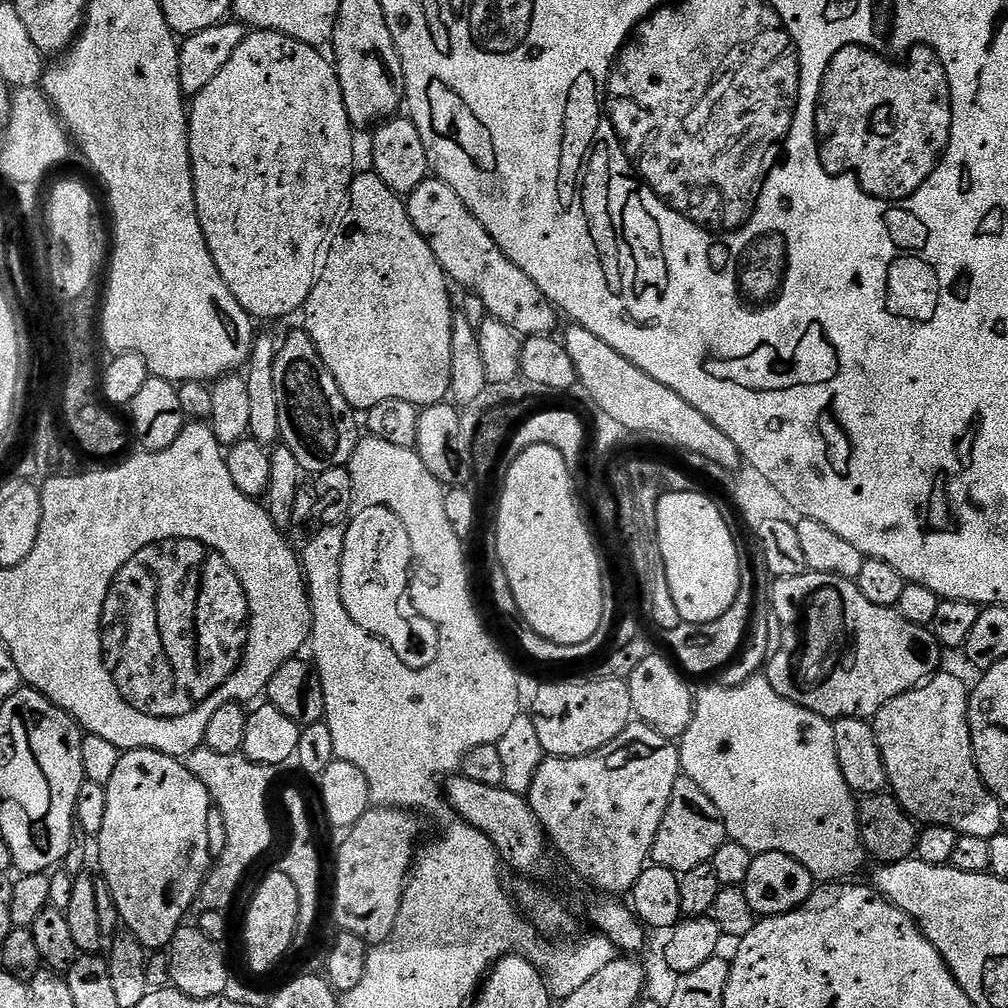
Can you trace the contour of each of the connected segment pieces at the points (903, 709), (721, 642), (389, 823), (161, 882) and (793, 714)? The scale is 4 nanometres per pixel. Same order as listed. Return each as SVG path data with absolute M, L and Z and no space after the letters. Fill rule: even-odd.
M947 670L941 671L932 679L924 681L919 688L912 688L882 706L882 710L874 717L874 727L878 750L882 750L882 762L886 766L888 788L913 820L925 825L937 824L953 828L962 836L992 840L1001 835L1000 827L1005 809L984 784L984 779L976 768L976 759L972 753L972 735L968 725L969 695L969 685L964 685Z
M748 562L740 565L738 598L734 602L734 606L730 606L730 610L726 610L726 614L722 614L722 618L705 624L686 624L681 622L674 630L667 632L666 640L668 640L669 648L667 651L671 653L675 663L689 677L708 676L711 672L716 672L719 668L726 667L739 654L740 647L743 646L744 639L747 638L748 631L754 624L754 620L744 620L744 593L746 592L751 592L755 596L758 592L756 572L748 565Z
M369 807L360 821L353 828L347 829L345 836L348 837L340 844L340 853L336 856L336 905L332 912L343 931L362 937L369 945L375 946L387 940L396 925L400 913L400 897L404 894L414 867L416 839L420 836L420 824L415 818L411 811L402 808Z
M134 748L125 751L118 762L118 770L114 770L114 778L110 778L110 782L106 785L108 790L108 806L106 808L106 822L102 824L102 830L98 837L100 842L100 859L98 863L99 870L104 871L102 876L103 883L110 886L112 897L116 903L117 910L120 911L120 919L123 927L129 928L131 935L139 940L148 950L164 950L169 947L174 938L174 934L185 923L184 915L191 910L192 904L197 903L200 895L200 889L204 886L204 881L214 863L214 848L212 852L212 820L214 824L214 805L212 796L206 790L206 786L202 786L202 782L198 782L198 778L194 774L190 774L190 770L177 757L167 756L161 752L154 750L146 750L145 748Z
M767 675L752 676L749 680L744 680L741 684L736 684L733 688L723 688L716 684L713 688L704 688L697 691L694 696L696 709L694 718L686 730L686 734L678 741L680 749L680 767L683 775L689 776L698 786L702 786L702 791L718 806L718 814L722 814L722 822L728 831L728 840L738 846L746 846L753 854L761 852L781 852L790 858L794 858L806 870L816 882L844 882L852 876L866 861L864 843L860 837L860 813L858 811L857 797L846 786L846 778L842 778L842 766L838 766L838 750L834 750L834 730L833 721L824 716L814 714L778 694L774 686L770 686Z

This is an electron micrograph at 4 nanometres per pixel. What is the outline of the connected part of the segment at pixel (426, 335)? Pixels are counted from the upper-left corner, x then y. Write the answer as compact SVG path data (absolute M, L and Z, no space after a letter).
M367 171L353 175L352 185L348 191L348 203L338 221L338 227L331 233L330 243L327 245L326 255L322 260L322 267L316 277L316 284L302 309L302 317L304 316L302 328L314 342L326 370L330 370L334 382L338 382L338 390L342 390L346 402L353 410L367 410L378 406L378 402L390 402L390 398L402 398L417 406L442 404L449 399L452 391L450 386L450 338L452 337L454 300L452 304L452 296L448 293L450 281L448 275L442 270L438 258L434 258L434 250L430 250L426 238L422 238L422 234L418 234L418 230L414 230L414 222L410 222L407 203L392 192L390 186L386 186L386 182L382 182L382 178L376 176L375 171Z

